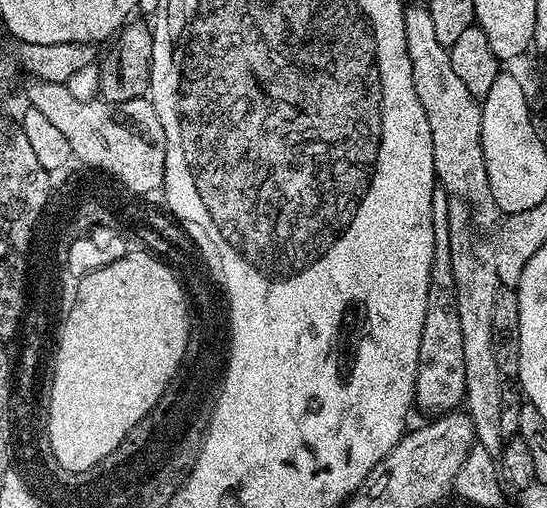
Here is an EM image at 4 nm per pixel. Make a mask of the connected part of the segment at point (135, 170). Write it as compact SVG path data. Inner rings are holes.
M30 80L27 83L26 98L30 101L27 102L29 109L42 113L57 128L68 140L68 148L70 150L75 148L87 161L98 163L98 166L105 166L106 169L113 170L113 175L121 175L121 178L125 179L125 182L134 188L144 188L146 186L144 174L150 174L150 172L152 172L152 178L154 178L152 184L160 181L160 168L166 168L166 141L164 136L160 136L160 130L164 130L164 128L158 128L160 124L156 124L156 120L152 118L152 107L154 105L150 103L149 97L133 98L123 102L103 102L101 100L89 102L88 100L76 100L76 96L72 96L72 92L68 92L65 82ZM138 132L152 132L154 148L144 144L140 140ZM126 136L132 138L132 142L124 142L124 146L122 146L122 142L116 142L116 140L126 138Z

